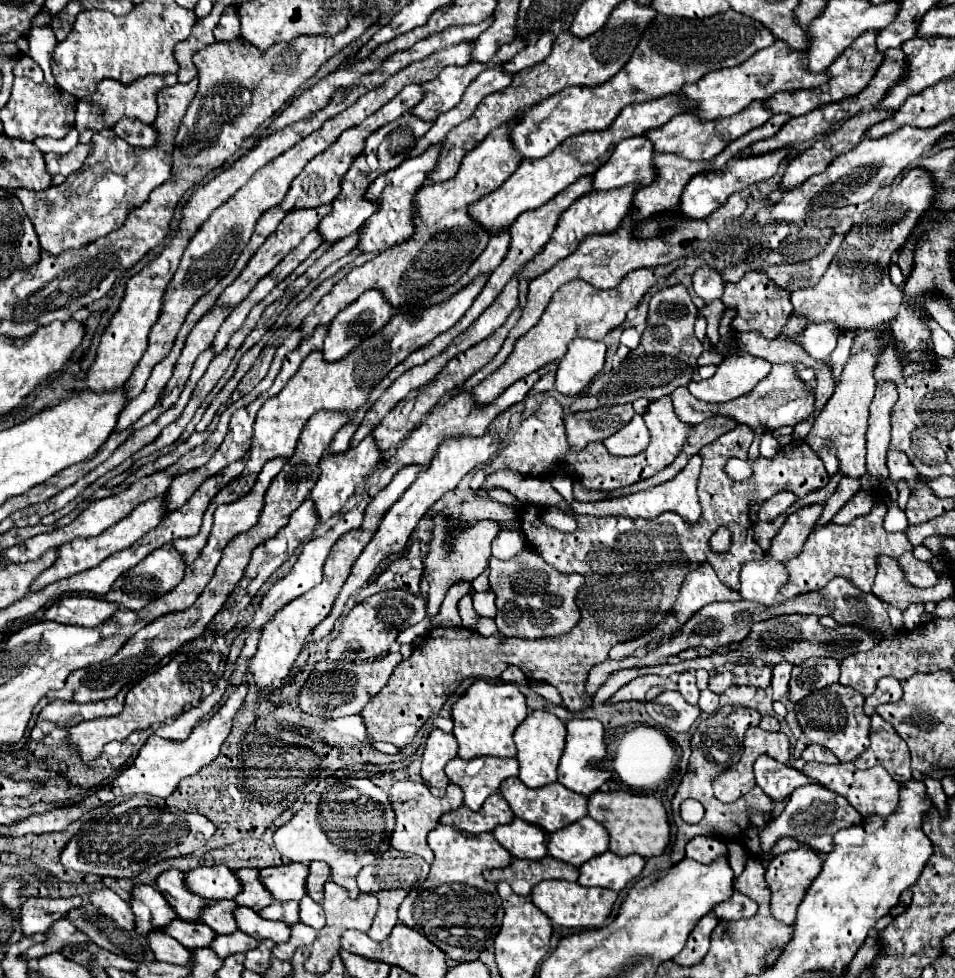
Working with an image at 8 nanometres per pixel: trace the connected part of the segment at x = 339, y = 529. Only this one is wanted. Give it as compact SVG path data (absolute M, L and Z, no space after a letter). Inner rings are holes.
M355 504L351 510L347 510L347 512L343 514L341 522L335 524L327 534L309 540L309 542L303 546L303 552L301 552L297 564L291 568L291 572L289 572L283 580L279 580L273 588L267 590L267 594L265 594L263 600L261 600L261 606L263 606L265 602L291 602L291 600L295 600L297 596L301 596L301 594L305 594L307 590L311 590L311 588L315 588L317 584L321 584L321 580L323 580L323 564L325 564L325 560L327 560L327 556L329 556L333 544L337 542L337 538L339 538L341 534L345 534L345 532L349 532L349 530L353 530L353 528L359 528L359 526L361 526L361 520L363 520L363 508L361 508L361 504Z

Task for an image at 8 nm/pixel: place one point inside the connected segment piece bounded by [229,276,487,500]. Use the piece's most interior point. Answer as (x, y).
(345, 386)

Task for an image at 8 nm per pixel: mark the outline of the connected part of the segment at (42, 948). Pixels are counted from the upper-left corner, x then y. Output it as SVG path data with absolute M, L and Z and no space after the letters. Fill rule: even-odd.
M57 920L57 924L51 924L51 928L45 932L45 940L27 950L25 960L35 962L39 956L59 952L67 944L73 946L73 944L83 944L83 942L89 942L89 938L83 932L75 930L75 926L71 926L67 920Z

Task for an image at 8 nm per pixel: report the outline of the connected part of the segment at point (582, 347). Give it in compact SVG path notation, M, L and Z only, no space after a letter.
M577 338L569 344L567 354L559 362L555 388L565 396L577 396L601 372L605 364L605 344Z

